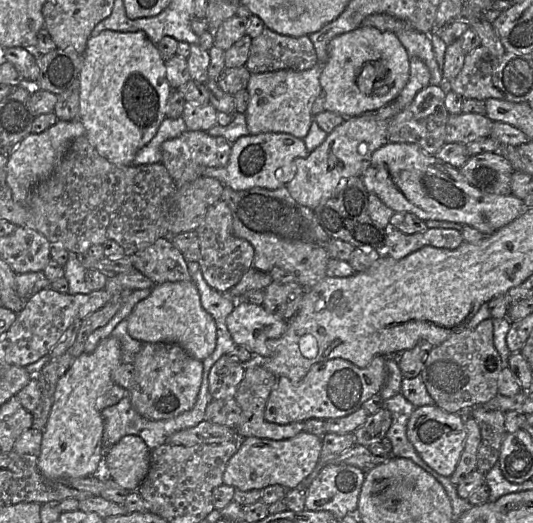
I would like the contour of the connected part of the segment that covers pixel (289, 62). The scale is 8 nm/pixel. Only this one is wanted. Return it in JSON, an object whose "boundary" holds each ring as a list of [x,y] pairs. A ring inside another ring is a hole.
{"boundary":[[[268,27],[252,39],[249,58],[245,64],[251,73],[279,70],[304,71],[318,64],[315,47],[309,36],[292,37]]]}

